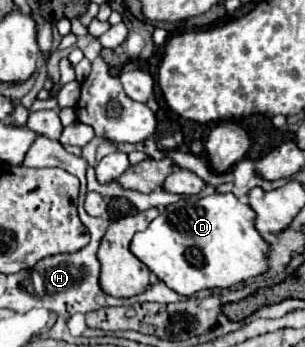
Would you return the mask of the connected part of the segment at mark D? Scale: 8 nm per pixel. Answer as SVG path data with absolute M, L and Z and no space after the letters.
M213 193L213 195L191 195L181 197L177 203L167 205L145 231L137 231L129 245L131 253L147 265L151 273L155 273L169 289L179 295L195 295L201 289L213 287L231 287L249 277L257 277L267 271L267 249L269 245L263 237L253 229L253 209L247 203L239 201L233 193Z

